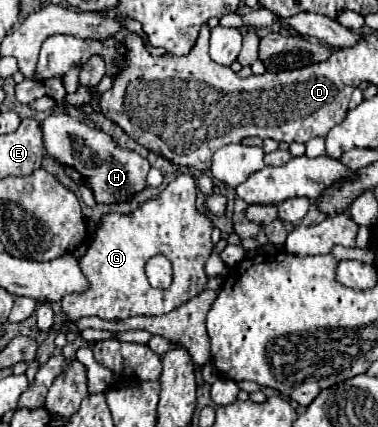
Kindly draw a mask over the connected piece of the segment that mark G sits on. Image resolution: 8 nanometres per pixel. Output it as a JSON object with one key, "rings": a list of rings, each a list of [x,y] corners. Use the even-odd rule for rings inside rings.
{"rings":[[[179,175],[155,199],[149,199],[141,207],[137,207],[137,211],[127,215],[121,213],[105,215],[95,231],[95,239],[87,245],[85,253],[79,257],[79,267],[89,283],[87,291],[71,293],[61,299],[61,309],[67,315],[67,319],[79,321],[81,317],[95,315],[105,321],[113,321],[113,319],[127,319],[137,315],[163,315],[169,313],[171,309],[177,309],[181,303],[189,301],[191,297],[199,295],[207,285],[207,275],[203,267],[213,249],[211,243],[213,223],[203,213],[197,211],[195,193],[197,193],[195,179],[191,175]],[[153,255],[165,255],[173,263],[173,285],[167,289],[153,289],[147,281],[145,263]]]}

